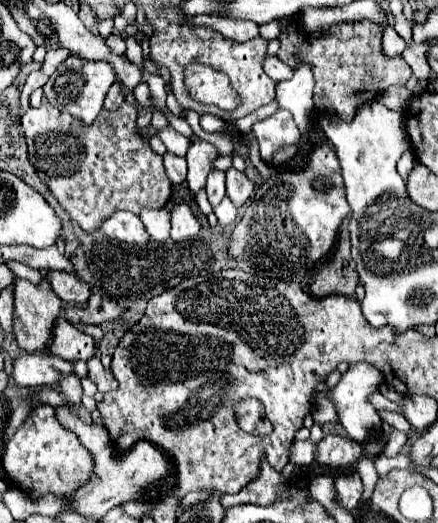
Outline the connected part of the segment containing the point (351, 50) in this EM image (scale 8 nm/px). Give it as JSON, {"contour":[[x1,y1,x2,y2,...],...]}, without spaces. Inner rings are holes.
{"contour":[[285,18,291,22,289,30,279,36,281,48,277,52,277,58,295,68,297,54,301,60,305,60,315,76,315,110,317,112,335,112,343,120,351,120,355,116,355,110,363,102,371,102,379,92,383,92,387,86,397,84,403,86,411,78,409,64,397,56,387,58,381,50,381,34,383,28,375,26,369,20,361,22,347,22,333,26,325,36,311,36,307,34,299,20]]}

